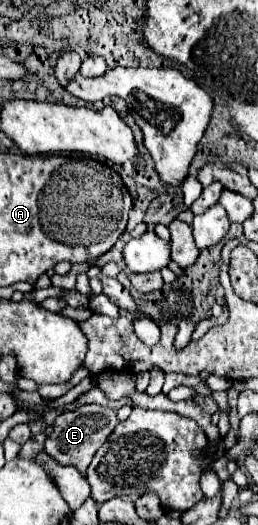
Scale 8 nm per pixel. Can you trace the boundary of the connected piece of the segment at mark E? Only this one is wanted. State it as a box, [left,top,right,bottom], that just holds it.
[43,403,117,475]

